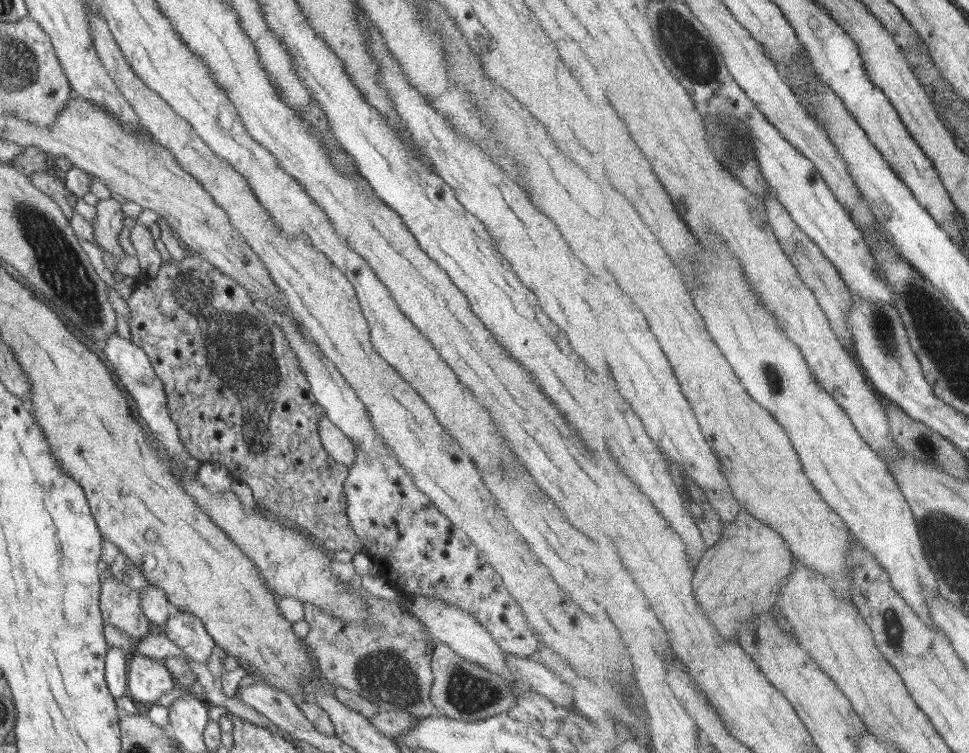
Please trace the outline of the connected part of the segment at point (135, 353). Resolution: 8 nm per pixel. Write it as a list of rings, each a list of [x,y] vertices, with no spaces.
[[[118,334],[113,335],[107,342],[106,347],[103,349],[108,362],[112,364],[114,368],[114,374],[118,376],[120,384],[124,386],[124,390],[128,392],[128,396],[136,402],[136,408],[138,414],[142,417],[142,420],[146,420],[146,424],[150,427],[150,430],[160,437],[162,445],[168,449],[170,455],[178,457],[182,461],[182,465],[188,469],[188,471],[200,470],[202,462],[194,459],[194,456],[184,448],[182,440],[180,440],[180,434],[178,434],[178,428],[174,424],[174,420],[170,419],[169,411],[167,410],[167,400],[165,398],[165,390],[163,388],[162,380],[155,373],[149,356],[146,352],[134,345],[131,340],[125,340]]]

